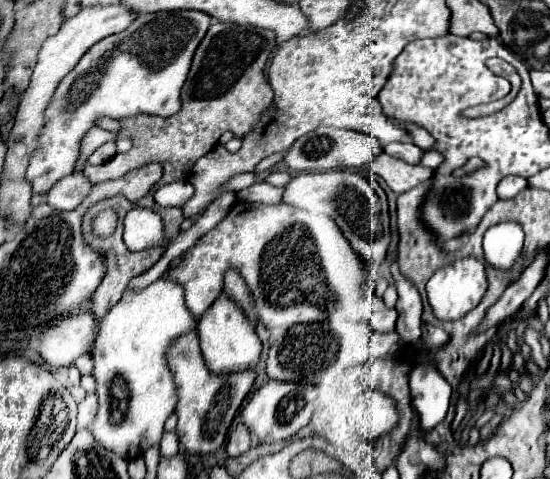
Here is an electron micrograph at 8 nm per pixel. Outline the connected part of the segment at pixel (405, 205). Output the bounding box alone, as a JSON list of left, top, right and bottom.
[397,180,455,332]

